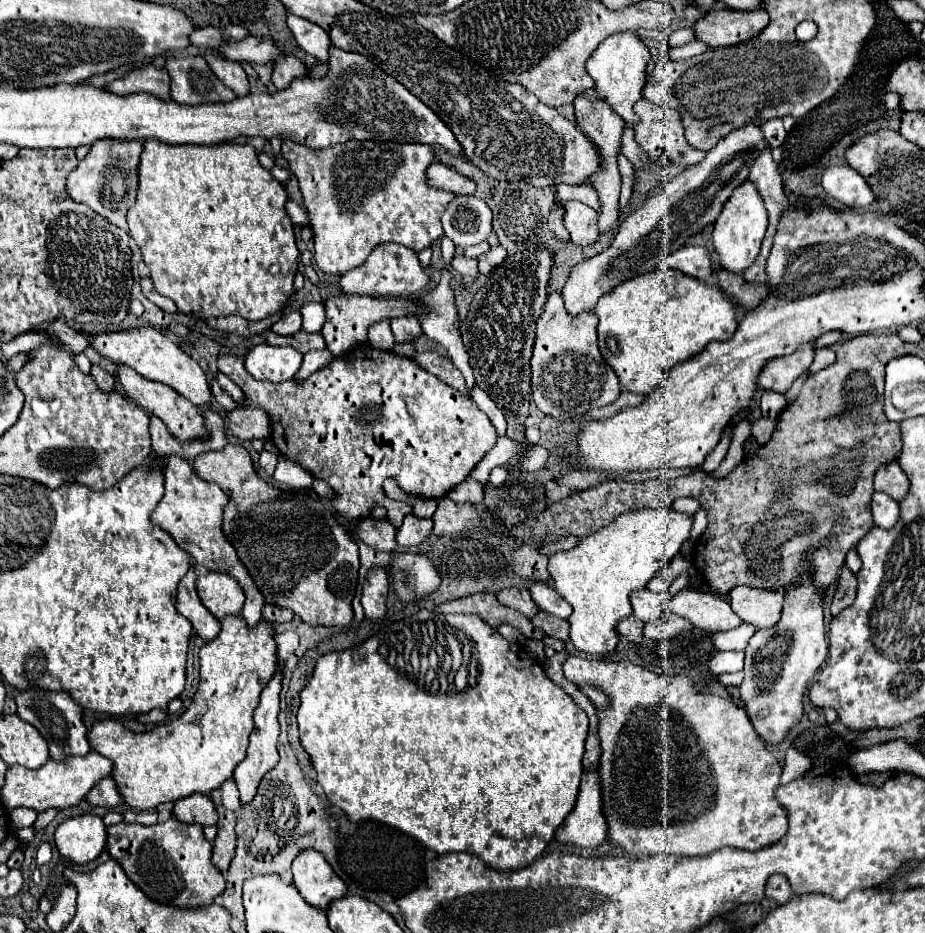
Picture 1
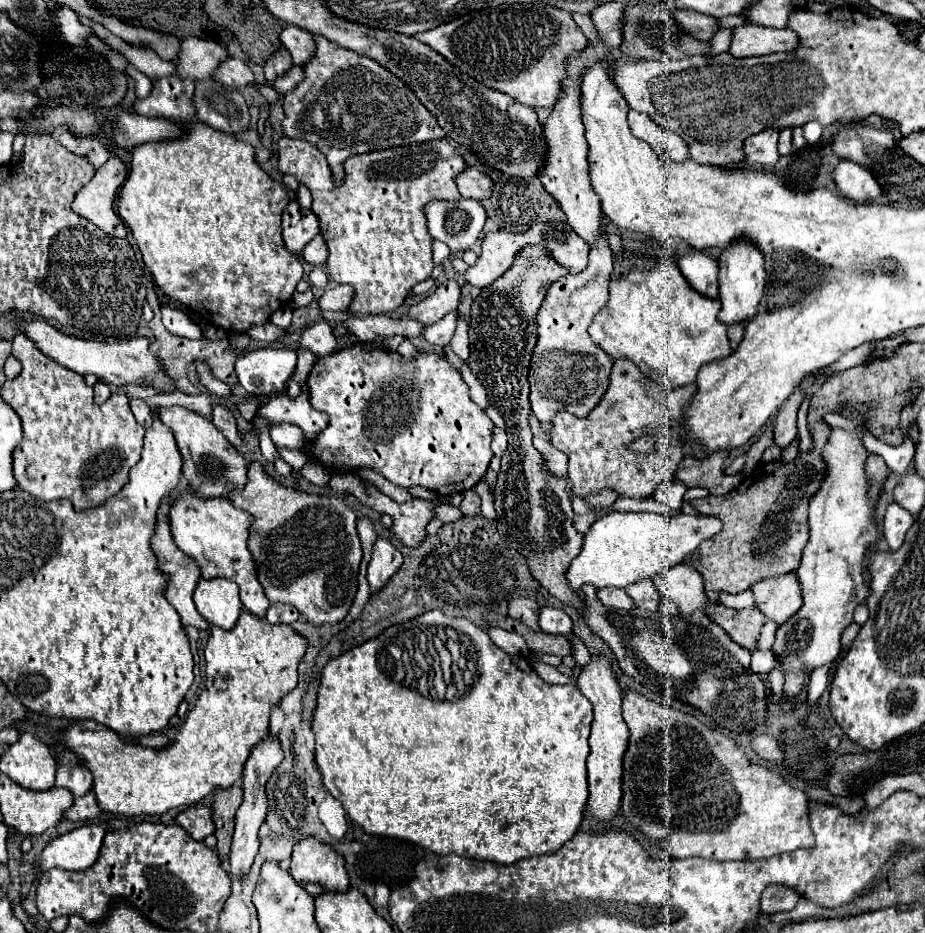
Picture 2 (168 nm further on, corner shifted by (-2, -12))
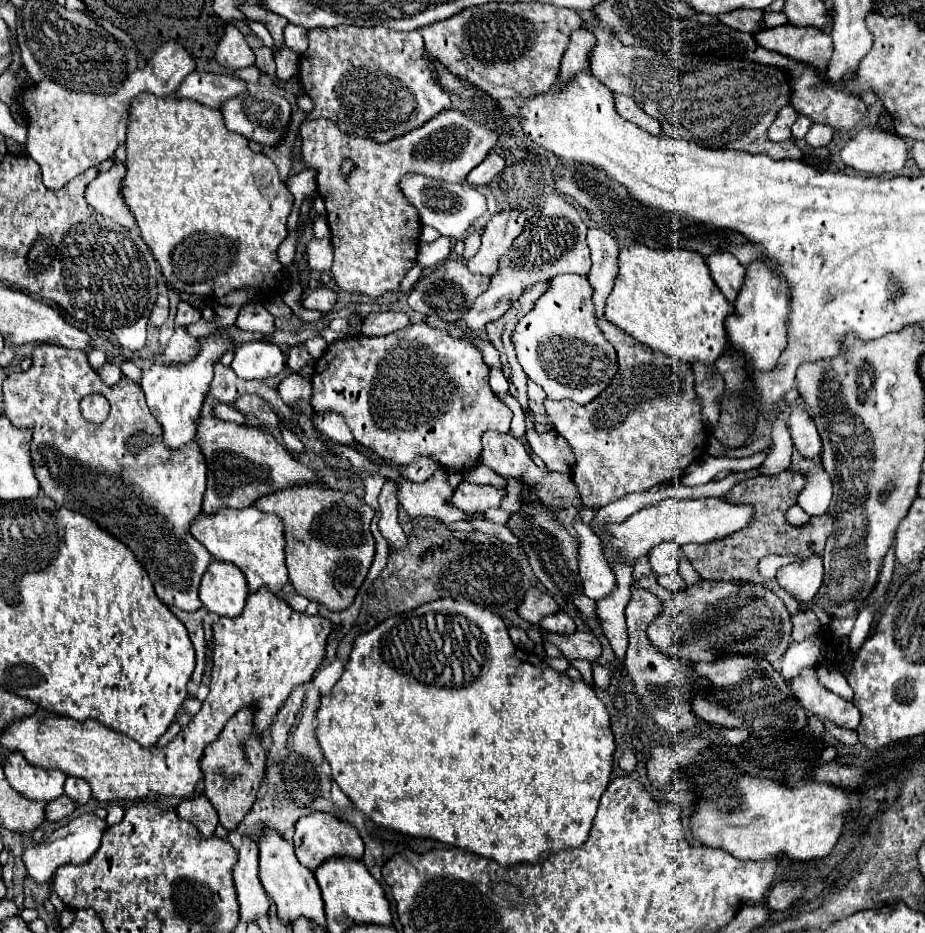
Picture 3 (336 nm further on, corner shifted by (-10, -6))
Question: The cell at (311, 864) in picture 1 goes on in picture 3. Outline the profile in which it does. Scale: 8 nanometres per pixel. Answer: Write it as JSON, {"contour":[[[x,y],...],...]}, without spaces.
{"contour":[[[311,814],[311,816],[303,816],[299,818],[299,822],[295,824],[295,854],[297,860],[309,868],[309,870],[317,870],[323,862],[327,862],[329,858],[353,858],[353,860],[361,860],[363,856],[363,840],[357,834],[357,830],[337,818],[333,818],[331,814]]]}

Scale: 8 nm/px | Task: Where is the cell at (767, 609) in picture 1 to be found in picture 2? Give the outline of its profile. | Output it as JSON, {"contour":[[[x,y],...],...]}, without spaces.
{"contour":[[[795,572],[761,580],[753,586],[755,594],[755,608],[765,614],[767,620],[783,624],[789,616],[793,616],[801,604],[801,588],[799,576]]]}

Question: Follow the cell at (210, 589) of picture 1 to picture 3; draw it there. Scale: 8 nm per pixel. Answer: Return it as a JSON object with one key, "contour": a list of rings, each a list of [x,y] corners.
{"contour":[[[211,562],[201,578],[199,598],[209,612],[237,618],[243,612],[249,588],[243,572],[225,562]]]}

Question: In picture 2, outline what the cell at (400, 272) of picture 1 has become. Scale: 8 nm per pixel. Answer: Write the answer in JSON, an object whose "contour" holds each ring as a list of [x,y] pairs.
{"contour":[[[337,286],[323,292],[323,296],[319,298],[319,308],[331,310],[331,312],[343,312],[351,304],[351,300],[353,300],[353,288]]]}

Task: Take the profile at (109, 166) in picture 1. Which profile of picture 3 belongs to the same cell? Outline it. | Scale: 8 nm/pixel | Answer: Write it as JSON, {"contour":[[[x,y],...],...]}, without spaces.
{"contour":[[[115,164],[111,170],[99,174],[87,186],[85,200],[101,216],[111,218],[113,222],[117,222],[125,228],[131,228],[135,224],[135,218],[133,218],[131,210],[125,206],[125,202],[119,194],[123,176],[125,176],[125,166],[123,164]]]}

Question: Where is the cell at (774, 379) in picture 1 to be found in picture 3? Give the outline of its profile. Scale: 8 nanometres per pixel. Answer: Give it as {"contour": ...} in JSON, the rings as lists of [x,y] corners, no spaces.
{"contour":[[[791,406],[787,426],[789,426],[795,448],[805,458],[813,458],[813,456],[817,456],[821,452],[821,438],[817,434],[815,422],[813,422],[813,418],[809,416],[809,412],[803,406]]]}

